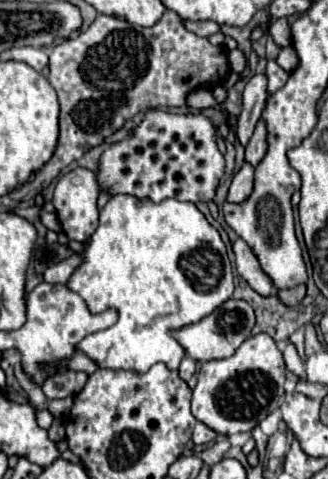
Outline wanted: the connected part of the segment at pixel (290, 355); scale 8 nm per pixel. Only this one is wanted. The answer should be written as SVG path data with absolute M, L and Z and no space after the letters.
M288 344L288 348L284 350L284 362L286 362L286 370L296 374L300 380L306 380L306 368L304 368L304 362L300 360L300 356L296 354L294 346Z

